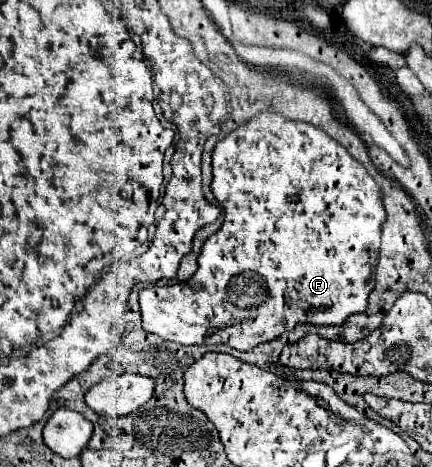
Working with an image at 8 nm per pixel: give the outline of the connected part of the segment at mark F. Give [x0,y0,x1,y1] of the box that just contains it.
[139,113,385,351]

